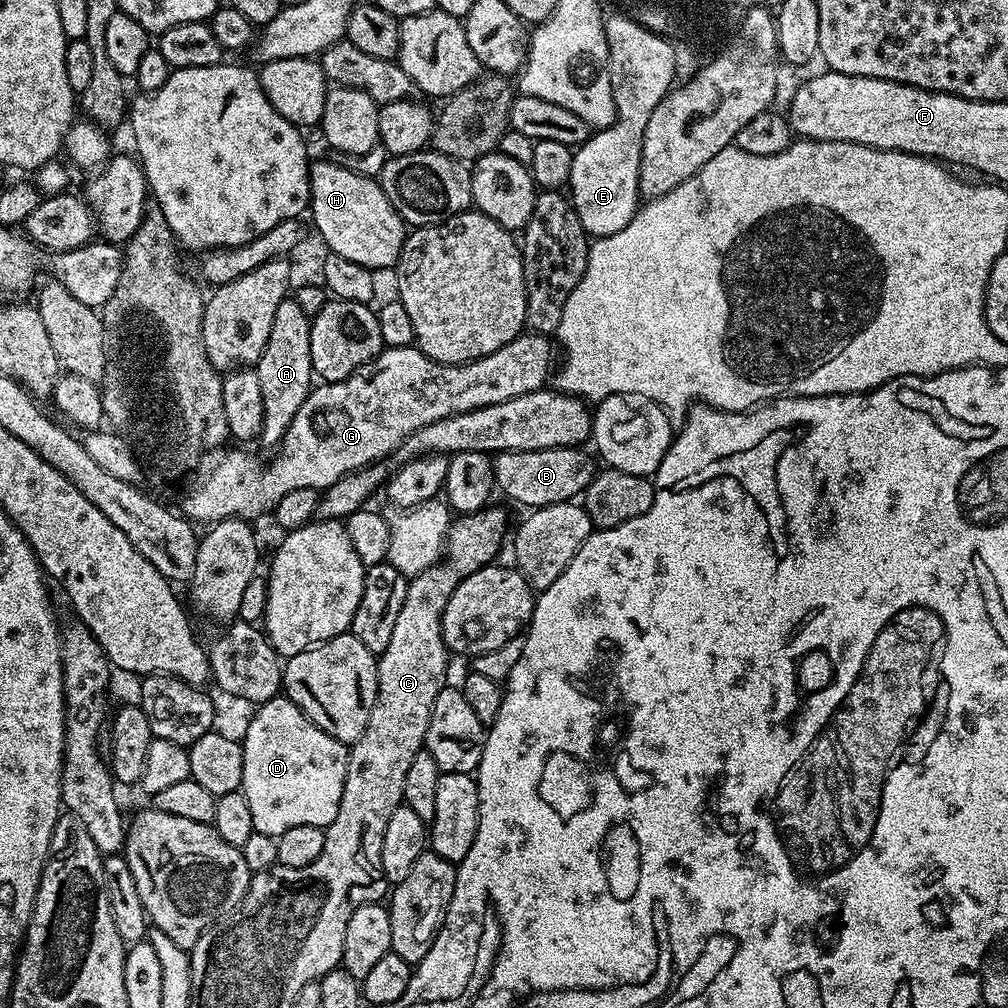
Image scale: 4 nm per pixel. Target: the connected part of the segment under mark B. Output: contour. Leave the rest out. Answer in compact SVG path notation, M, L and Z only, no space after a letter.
M579 447L551 448L550 450L530 450L529 452L498 452L495 453L492 469L496 479L495 487L500 488L516 504L525 504L525 509L541 508L567 500L575 501L587 488L592 477L596 475L597 465L592 465L590 457Z

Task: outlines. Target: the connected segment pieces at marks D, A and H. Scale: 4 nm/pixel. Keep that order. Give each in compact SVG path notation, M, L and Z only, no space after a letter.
M281 694L259 705L247 721L249 729L242 741L244 767L242 791L250 802L250 814L254 817L257 832L267 836L280 836L293 826L318 826L325 829L338 814L342 802L342 790L346 782L349 745L326 734L307 716L297 704Z
M285 298L278 302L278 310L274 310L274 322L270 326L270 338L266 338L266 350L262 350L260 360L254 365L258 374L258 386L262 386L262 430L259 443L275 449L284 439L286 430L290 430L290 422L294 422L294 414L298 414L298 406L306 402L308 393L314 387L314 373L310 358L310 330L312 321L302 314L295 298Z
M320 160L311 165L310 217L316 223L327 251L333 256L350 258L373 270L395 269L404 249L406 225L404 219L394 210L390 198L380 189L379 179L359 176L359 171L344 168L338 162Z

